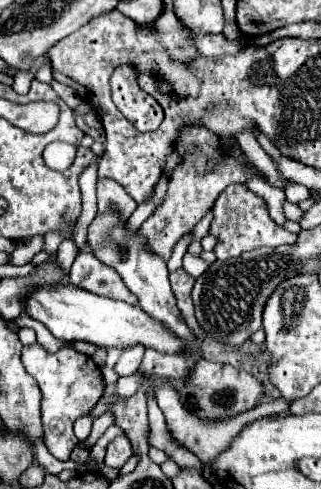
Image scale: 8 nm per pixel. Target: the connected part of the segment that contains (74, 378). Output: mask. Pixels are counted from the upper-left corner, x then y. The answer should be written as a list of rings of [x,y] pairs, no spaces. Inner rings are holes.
[[[40,344],[24,346],[22,364],[26,372],[38,382],[42,392],[40,410],[42,410],[42,426],[44,426],[44,444],[54,458],[68,460],[74,446],[78,444],[78,438],[74,436],[72,430],[76,418],[88,414],[104,394],[102,372],[90,356],[72,350],[72,346],[66,346],[56,354],[46,352]]]

